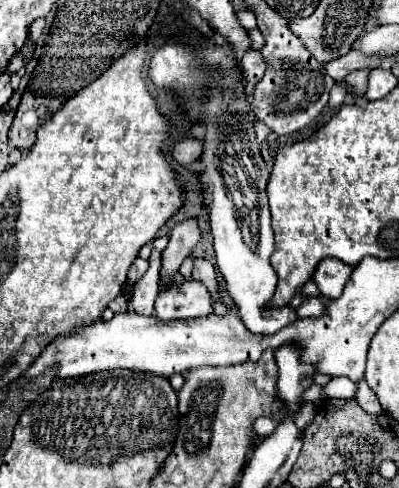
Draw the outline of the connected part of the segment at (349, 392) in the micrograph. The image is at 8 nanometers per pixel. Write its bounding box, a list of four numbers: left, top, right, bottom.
[322,376,356,398]

